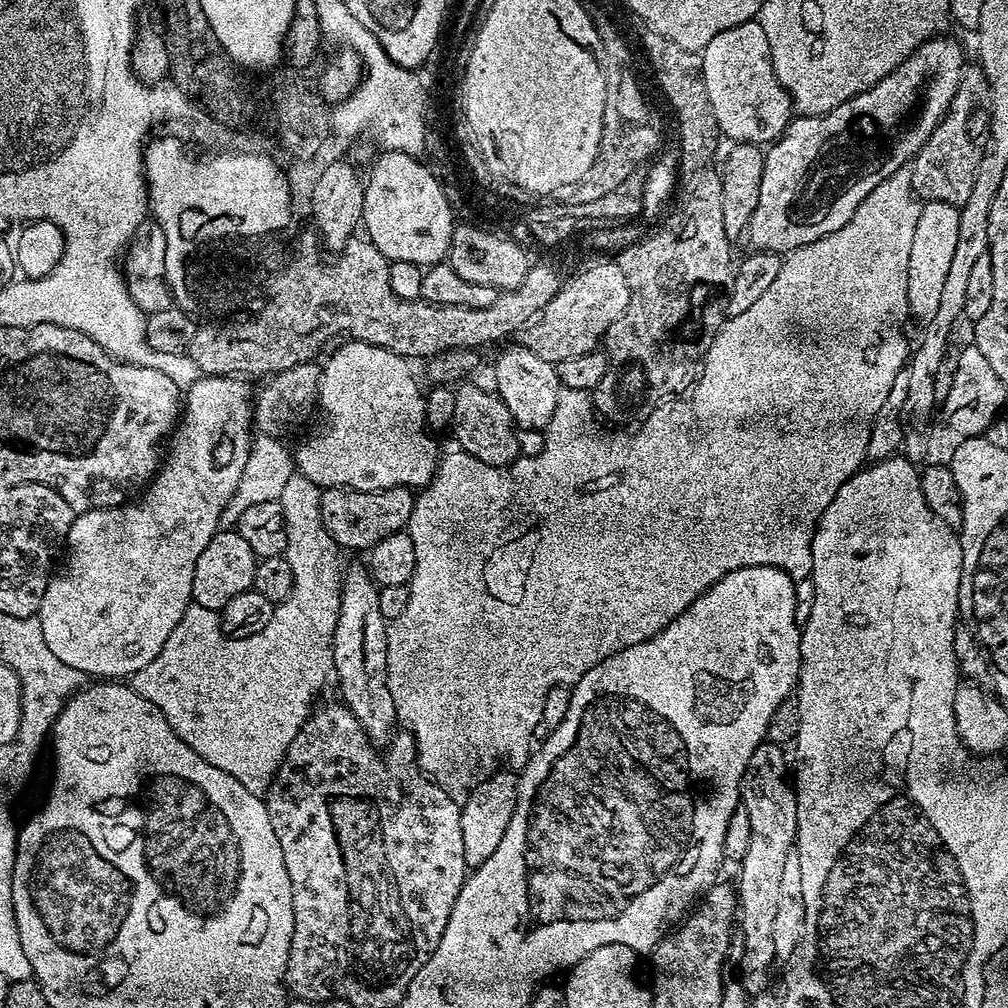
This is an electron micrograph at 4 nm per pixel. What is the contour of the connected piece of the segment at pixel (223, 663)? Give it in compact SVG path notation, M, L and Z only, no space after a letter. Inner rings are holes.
M294 474L279 498L284 521L286 522L286 558L292 567L292 592L281 604L273 607L270 623L266 625L266 630L262 630L262 634L233 640L231 636L225 636L222 629L220 629L220 615L217 611L206 606L198 606L193 602L189 604L186 614L182 614L182 622L178 622L178 626L174 626L170 638L166 638L166 646L162 646L158 658L154 658L154 662L150 662L150 666L146 666L141 672L137 672L130 680L130 687L133 691L142 698L146 698L164 715L166 722L174 730L174 734L178 734L178 738L182 738L182 742L186 742L186 746L190 746L190 750L194 750L194 754L198 754L206 762L210 762L210 766L218 766L218 770L226 770L226 774L230 774L230 778L238 778L238 782L242 782L242 786L246 786L246 790L250 790L250 794L259 797L263 797L267 793L277 768L284 760L284 755L290 742L296 737L304 721L308 719L310 715L308 703L311 702L312 695L327 680L330 680L334 672L332 666L332 635L336 625L336 614L339 611L339 597L337 581L335 579L332 581L328 577L328 564L324 561L328 556L330 541L327 532L325 532L322 526L321 491L314 482L310 482L304 476Z

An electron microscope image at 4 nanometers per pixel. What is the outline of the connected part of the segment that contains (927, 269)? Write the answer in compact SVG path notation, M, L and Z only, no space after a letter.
M929 200L920 207L907 267L908 311L911 319L920 323L920 326L932 322L939 309L947 271L950 270L955 247L958 246L959 222L960 208L955 204L946 203L944 200Z

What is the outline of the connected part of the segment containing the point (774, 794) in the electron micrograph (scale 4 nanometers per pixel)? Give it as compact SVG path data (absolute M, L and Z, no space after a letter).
M759 744L750 762L742 785L742 808L748 813L750 838L746 854L738 862L740 884L738 883L738 932L744 935L744 953L740 956L738 979L750 994L764 994L769 991L768 979L772 976L772 964L777 963L774 954L774 918L778 915L778 890L781 889L782 870L788 857L793 855L798 826L796 794L790 783L790 764L784 761L785 749L779 744Z

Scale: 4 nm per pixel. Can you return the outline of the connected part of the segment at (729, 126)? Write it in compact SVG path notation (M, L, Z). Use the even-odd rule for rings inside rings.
M753 18L738 26L730 26L730 30L722 30L722 34L714 34L714 38L710 38L704 51L700 53L700 61L702 78L706 82L706 96L710 98L714 118L723 135L729 136L727 139L732 142L761 146L767 146L779 140L785 128L788 127L790 101L787 92L774 74L770 42L766 42L766 30L762 30L759 19Z

